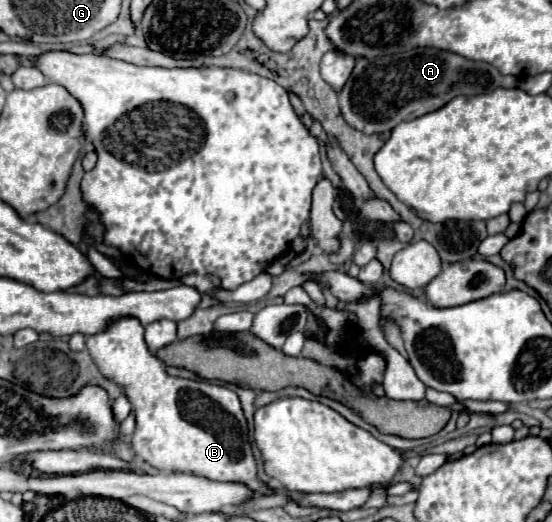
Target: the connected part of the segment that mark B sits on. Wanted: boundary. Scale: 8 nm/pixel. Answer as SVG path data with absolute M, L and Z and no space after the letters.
M124 316L106 330L86 336L92 362L104 378L118 384L134 408L134 452L156 470L190 472L218 482L248 482L266 486L256 478L256 462L248 442L248 426L236 392L204 380L170 376L144 342L144 326L134 316Z

